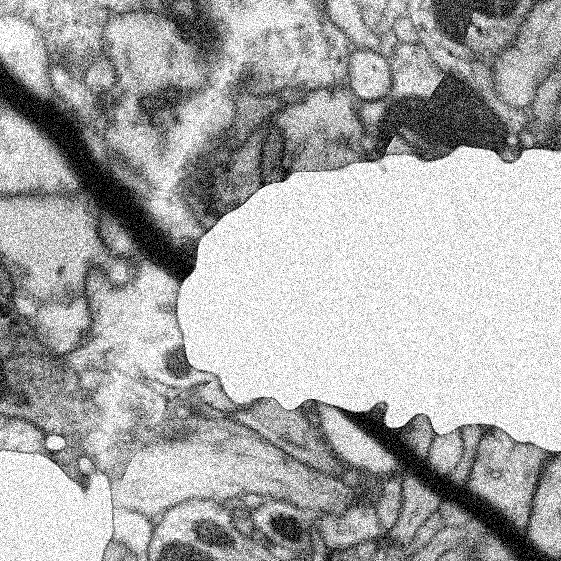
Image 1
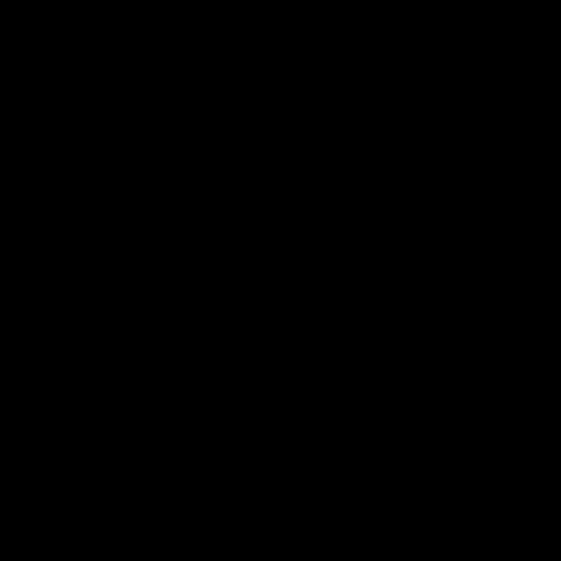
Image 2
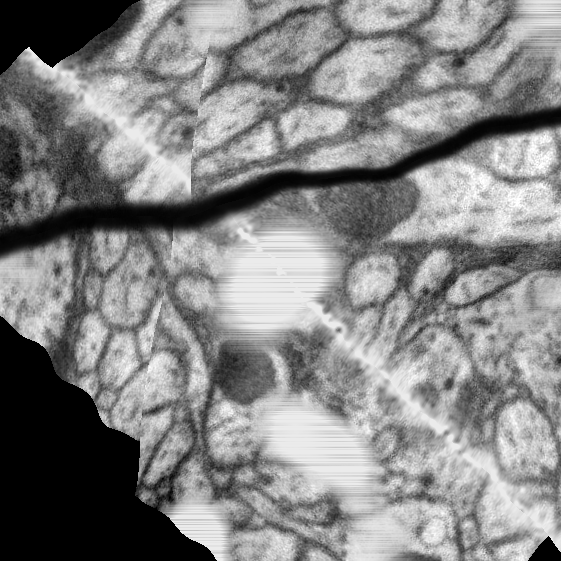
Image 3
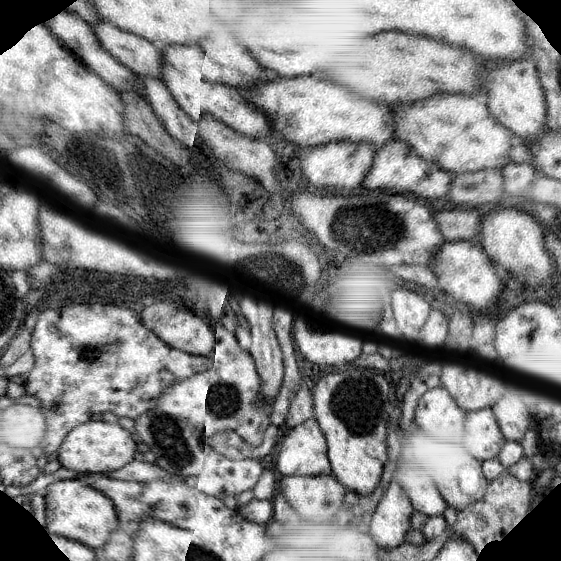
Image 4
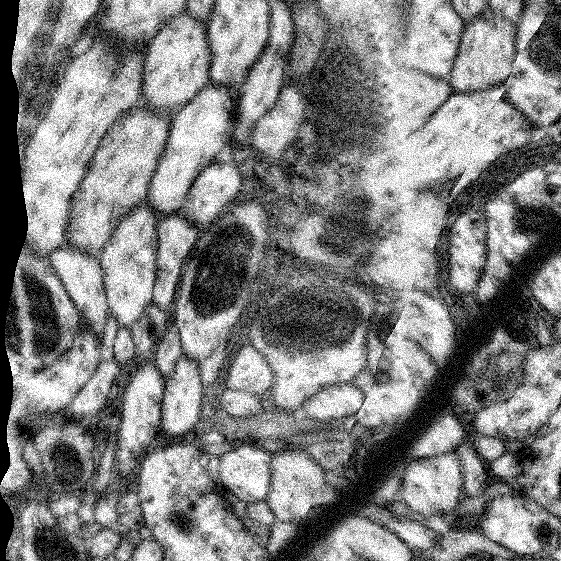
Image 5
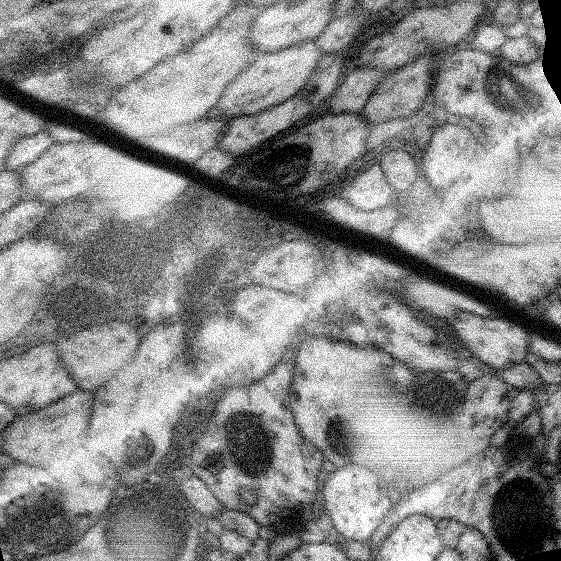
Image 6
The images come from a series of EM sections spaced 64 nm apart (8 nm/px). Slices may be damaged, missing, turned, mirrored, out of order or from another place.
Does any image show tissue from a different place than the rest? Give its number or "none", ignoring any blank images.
1

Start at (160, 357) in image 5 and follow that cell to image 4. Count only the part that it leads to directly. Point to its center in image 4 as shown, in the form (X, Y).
(458, 224)

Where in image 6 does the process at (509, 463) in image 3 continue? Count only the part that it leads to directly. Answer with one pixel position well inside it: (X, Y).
(355, 505)

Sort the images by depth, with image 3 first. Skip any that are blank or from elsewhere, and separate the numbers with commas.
3, 4, 5, 6

